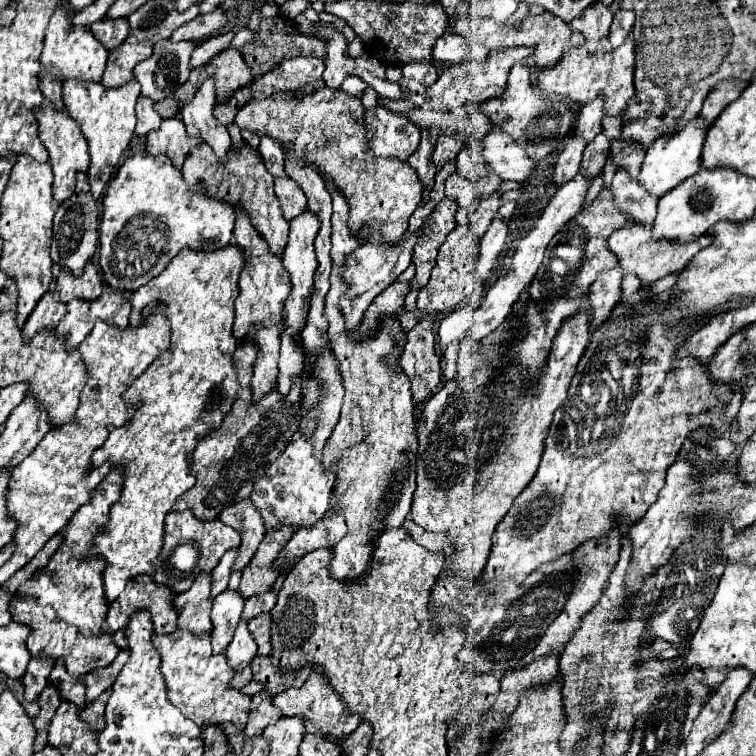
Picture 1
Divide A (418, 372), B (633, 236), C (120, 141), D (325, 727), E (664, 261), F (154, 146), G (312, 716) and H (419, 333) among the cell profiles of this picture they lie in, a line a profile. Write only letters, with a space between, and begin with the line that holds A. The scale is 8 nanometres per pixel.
A H
B E
C
D G
F

